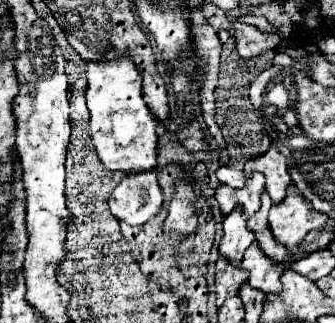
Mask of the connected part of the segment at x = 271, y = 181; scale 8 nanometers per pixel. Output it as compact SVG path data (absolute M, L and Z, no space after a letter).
M270 145L270 149L264 155L258 155L250 161L246 161L244 167L246 173L252 171L260 171L266 177L266 191L270 193L274 203L280 203L286 195L286 187L290 185L290 173L286 167L286 157L282 153L276 151L274 145Z

